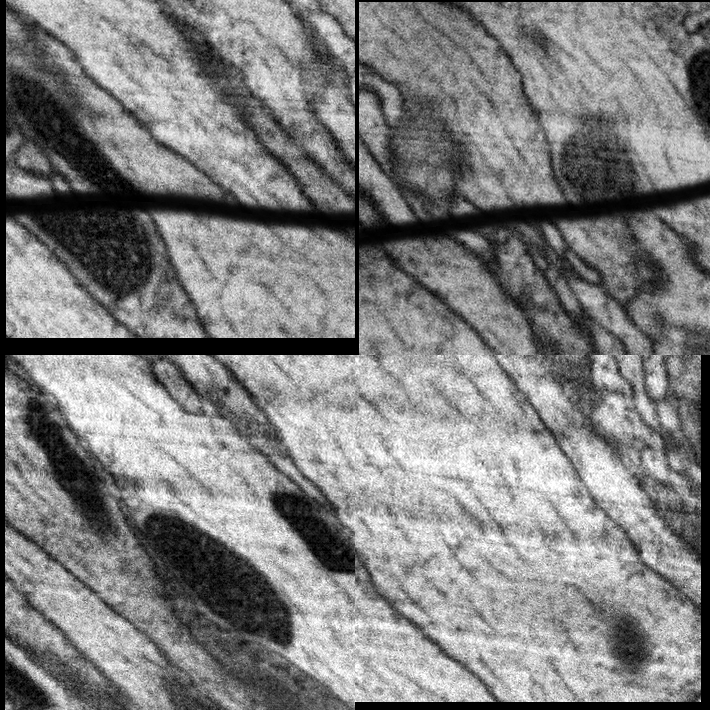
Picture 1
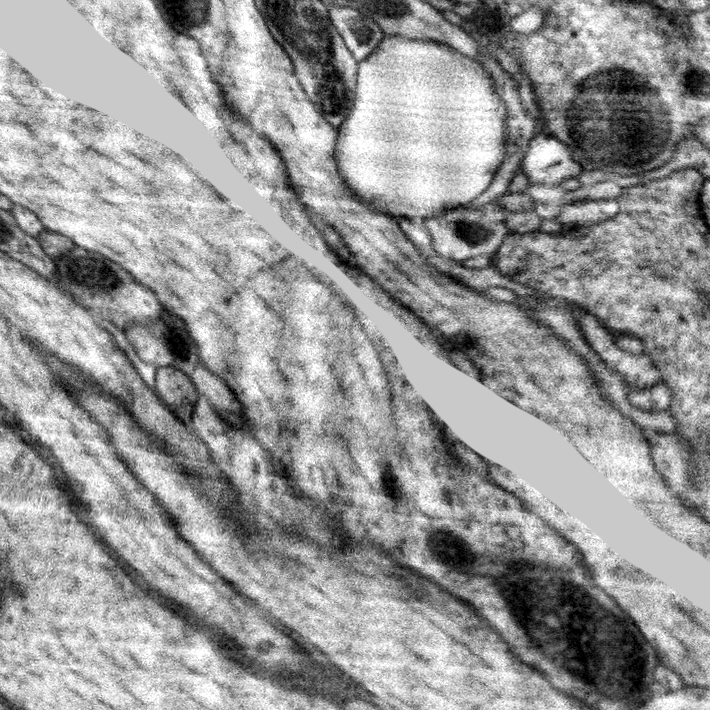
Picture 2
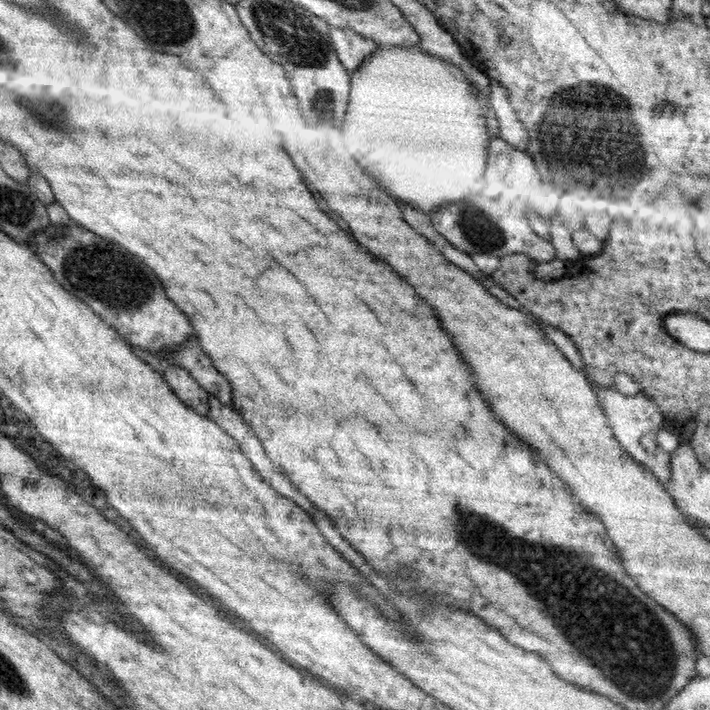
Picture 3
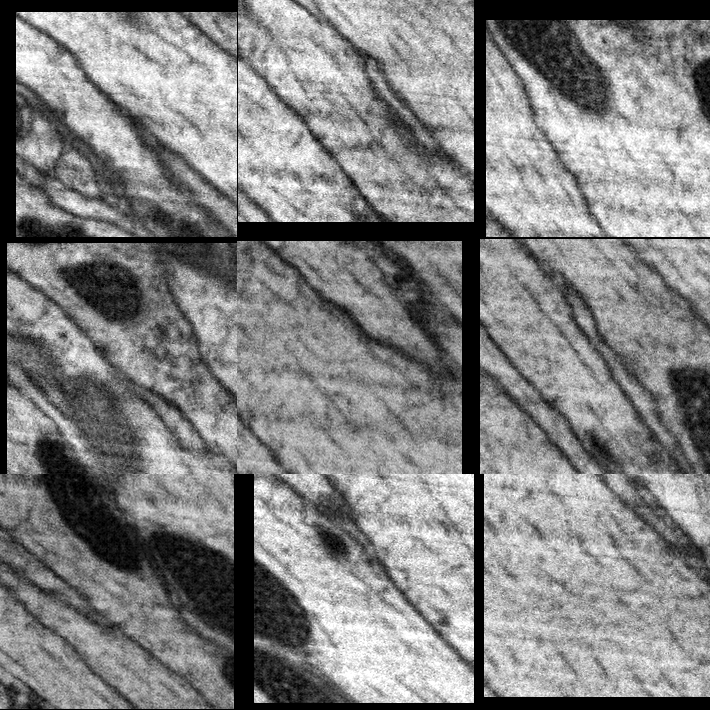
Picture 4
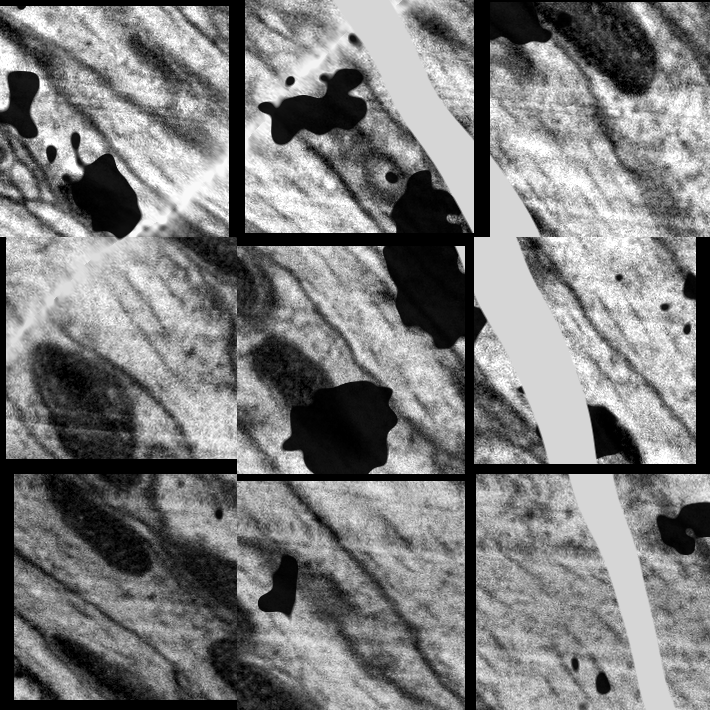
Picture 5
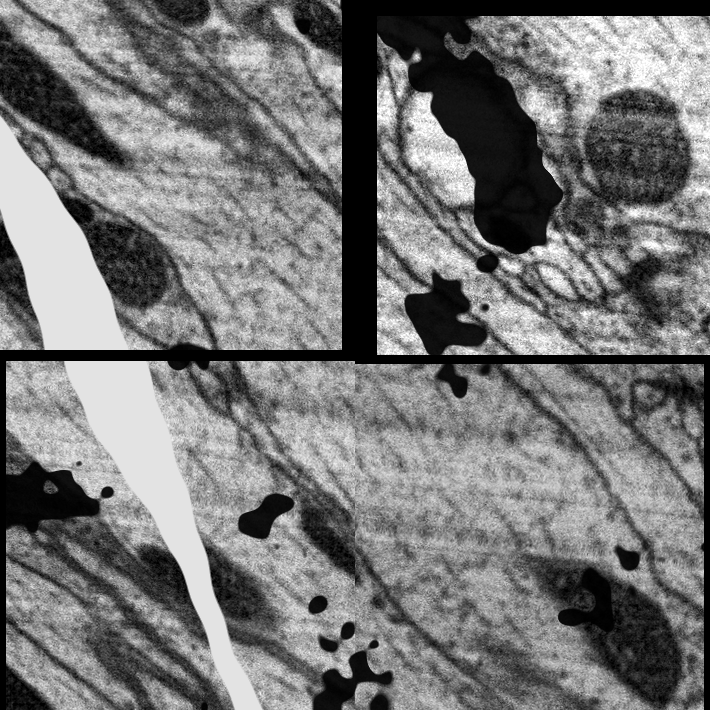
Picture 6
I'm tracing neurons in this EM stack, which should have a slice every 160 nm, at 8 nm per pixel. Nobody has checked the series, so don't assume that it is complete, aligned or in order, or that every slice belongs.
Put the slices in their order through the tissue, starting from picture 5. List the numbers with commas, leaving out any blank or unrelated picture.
5, 4, 1, 6, 3, 2

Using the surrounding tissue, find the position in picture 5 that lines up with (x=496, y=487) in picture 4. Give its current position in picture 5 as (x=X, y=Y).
(x=459, y=511)

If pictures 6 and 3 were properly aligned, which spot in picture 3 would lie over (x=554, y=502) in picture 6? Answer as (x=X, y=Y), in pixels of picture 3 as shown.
(x=540, y=508)

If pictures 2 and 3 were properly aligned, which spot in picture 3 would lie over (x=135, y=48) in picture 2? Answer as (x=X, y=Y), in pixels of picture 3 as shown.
(x=108, y=74)

